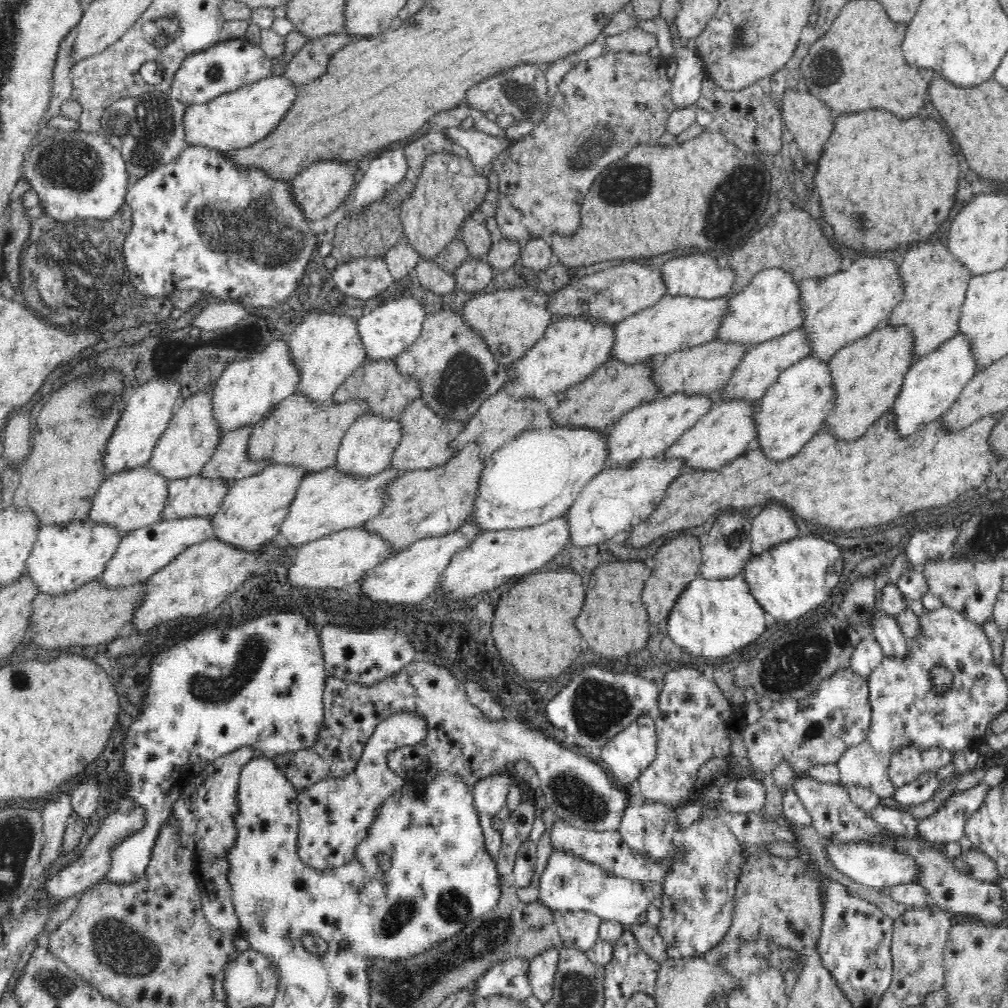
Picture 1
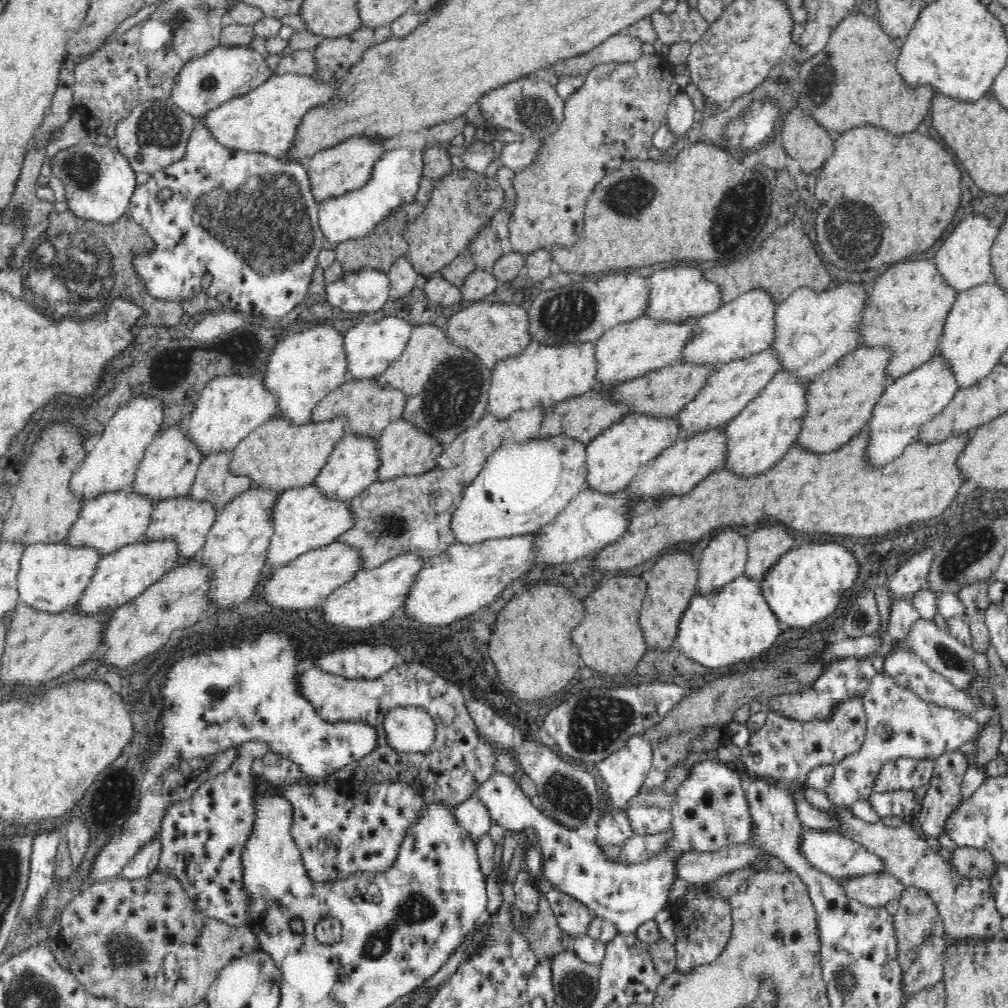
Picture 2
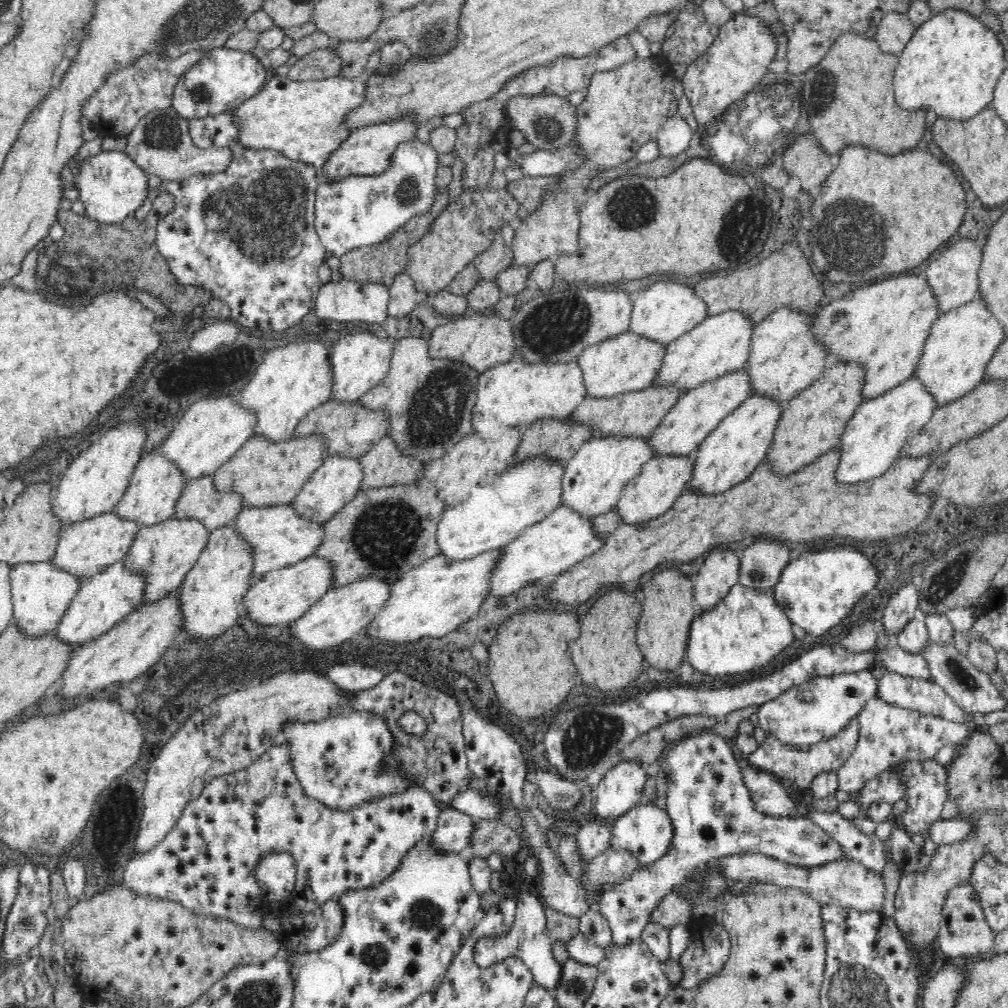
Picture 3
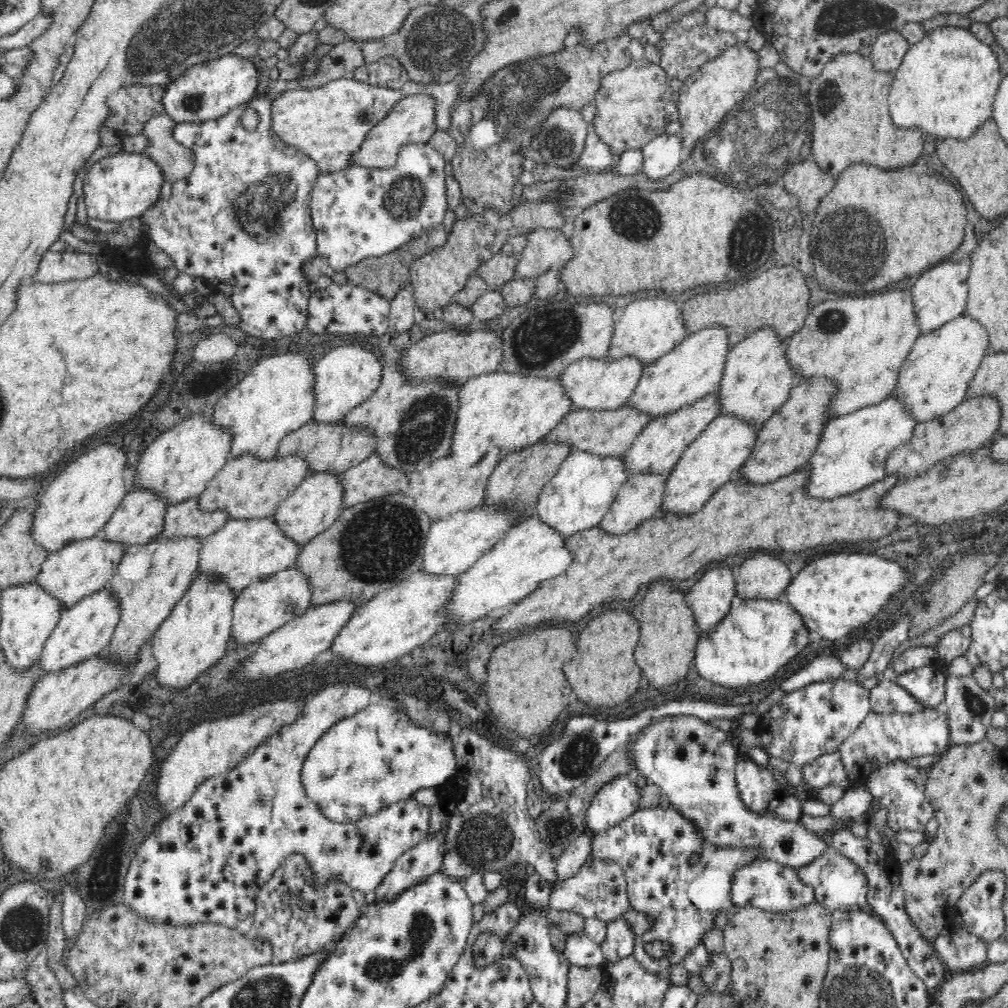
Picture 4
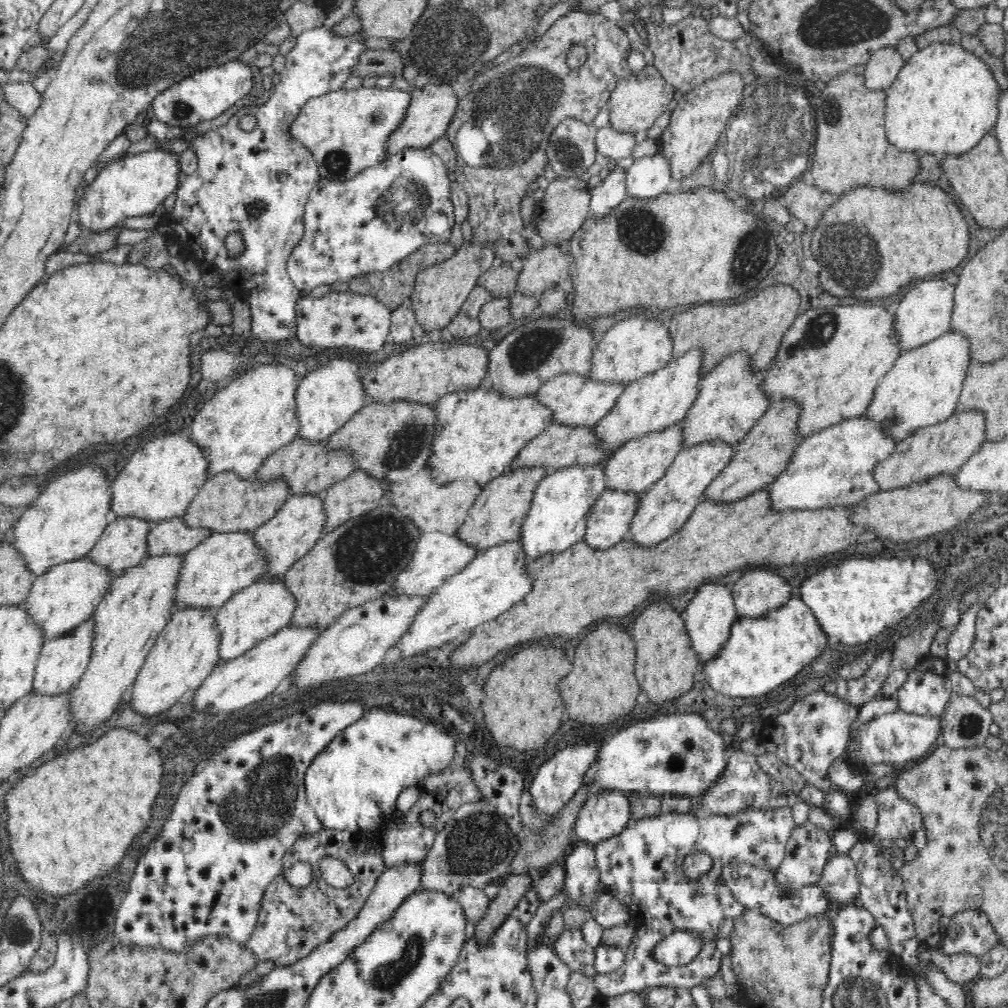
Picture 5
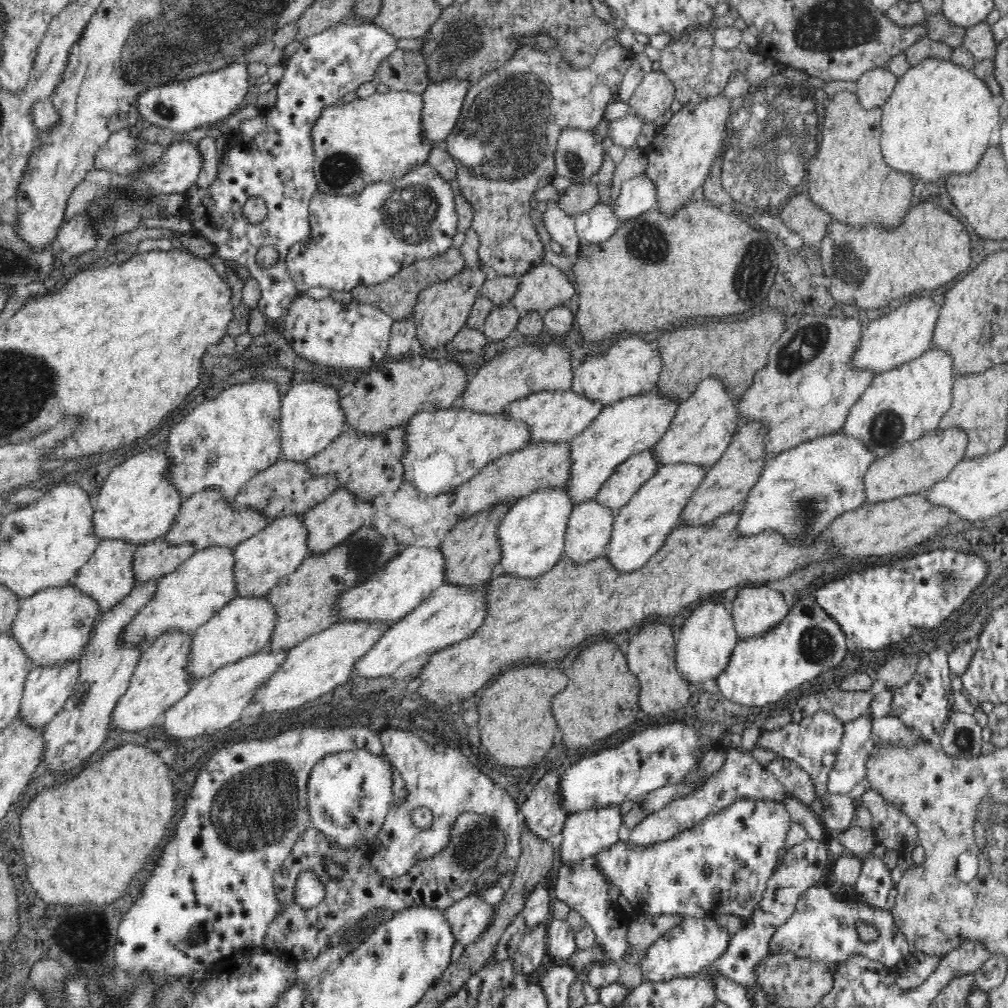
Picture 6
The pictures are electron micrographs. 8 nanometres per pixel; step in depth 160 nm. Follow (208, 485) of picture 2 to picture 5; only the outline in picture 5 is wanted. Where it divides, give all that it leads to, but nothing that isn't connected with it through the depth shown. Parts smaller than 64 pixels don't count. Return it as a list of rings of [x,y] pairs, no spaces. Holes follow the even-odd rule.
[[[184,516],[166,517],[154,522],[148,534],[148,555],[185,554],[212,533],[210,527],[194,527],[186,523]]]

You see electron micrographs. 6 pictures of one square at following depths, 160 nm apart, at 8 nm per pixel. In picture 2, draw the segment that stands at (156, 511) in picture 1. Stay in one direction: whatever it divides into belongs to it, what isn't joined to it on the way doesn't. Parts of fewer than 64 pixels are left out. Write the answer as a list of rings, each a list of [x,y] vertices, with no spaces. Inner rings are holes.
[[[116,489],[85,500],[83,509],[74,522],[66,541],[72,545],[94,545],[102,554],[112,552],[122,545],[142,539],[152,518],[155,502],[145,494],[130,489]]]

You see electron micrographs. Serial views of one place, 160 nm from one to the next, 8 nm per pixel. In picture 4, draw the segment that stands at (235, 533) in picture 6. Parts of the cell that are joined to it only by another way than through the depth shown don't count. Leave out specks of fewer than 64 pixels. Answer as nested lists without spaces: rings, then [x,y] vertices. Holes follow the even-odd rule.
[[[244,452],[238,458],[231,457],[229,462],[214,475],[201,493],[202,509],[228,509],[230,519],[246,517],[274,517],[276,509],[311,472],[309,460],[303,454],[272,457],[263,460],[252,452]]]

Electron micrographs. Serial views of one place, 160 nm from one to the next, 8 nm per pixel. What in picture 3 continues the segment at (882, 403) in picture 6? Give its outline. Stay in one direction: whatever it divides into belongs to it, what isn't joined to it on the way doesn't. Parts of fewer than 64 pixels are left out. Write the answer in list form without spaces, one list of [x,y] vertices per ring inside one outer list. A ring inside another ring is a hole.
[[[976,296],[941,313],[930,330],[915,374],[934,393],[938,406],[945,405],[968,394],[985,379],[986,366],[1006,338],[1004,327],[988,307],[988,301]]]

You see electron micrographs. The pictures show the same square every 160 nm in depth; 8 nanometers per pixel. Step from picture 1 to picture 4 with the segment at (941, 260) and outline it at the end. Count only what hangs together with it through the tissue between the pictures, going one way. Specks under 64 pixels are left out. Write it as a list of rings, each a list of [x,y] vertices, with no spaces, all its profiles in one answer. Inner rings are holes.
[[[886,288],[880,292],[828,296],[811,308],[804,324],[790,336],[788,357],[792,369],[802,379],[820,376],[838,381],[838,396],[832,400],[830,411],[832,416],[845,415],[866,405],[876,404],[895,391],[900,370],[921,334],[912,288]]]

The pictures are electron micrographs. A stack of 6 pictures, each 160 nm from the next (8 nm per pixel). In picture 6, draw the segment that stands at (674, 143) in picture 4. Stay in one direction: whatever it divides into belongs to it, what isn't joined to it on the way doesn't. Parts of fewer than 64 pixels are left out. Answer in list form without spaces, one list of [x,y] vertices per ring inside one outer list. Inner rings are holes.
[[[642,172],[632,176],[620,186],[620,194],[613,202],[614,211],[619,221],[638,216],[656,207],[658,203],[658,187],[650,175]]]

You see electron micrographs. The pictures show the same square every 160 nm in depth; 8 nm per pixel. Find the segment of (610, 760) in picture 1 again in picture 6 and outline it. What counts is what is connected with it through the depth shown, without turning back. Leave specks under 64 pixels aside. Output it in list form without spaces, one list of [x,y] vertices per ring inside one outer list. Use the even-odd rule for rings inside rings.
[[[619,805],[572,812],[564,826],[560,855],[562,862],[592,858],[597,852],[618,841],[622,824]]]

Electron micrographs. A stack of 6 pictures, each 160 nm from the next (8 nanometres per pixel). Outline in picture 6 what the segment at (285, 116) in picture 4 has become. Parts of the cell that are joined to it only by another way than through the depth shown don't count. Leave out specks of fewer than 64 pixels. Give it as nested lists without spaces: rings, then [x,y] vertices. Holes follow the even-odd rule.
[[[389,91],[386,94],[375,92],[372,96],[356,98],[346,104],[326,105],[310,127],[317,189],[342,195],[357,193],[372,181],[397,179],[414,163],[426,161],[429,150],[435,145],[425,142],[419,134],[421,108],[422,96],[409,91]]]

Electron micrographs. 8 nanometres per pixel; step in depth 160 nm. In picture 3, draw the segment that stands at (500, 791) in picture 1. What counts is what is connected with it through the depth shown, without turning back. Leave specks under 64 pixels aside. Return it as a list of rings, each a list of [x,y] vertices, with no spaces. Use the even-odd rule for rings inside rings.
[[[453,807],[438,816],[436,830],[431,834],[438,849],[450,852],[465,852],[472,844],[472,834],[478,830],[476,820]]]

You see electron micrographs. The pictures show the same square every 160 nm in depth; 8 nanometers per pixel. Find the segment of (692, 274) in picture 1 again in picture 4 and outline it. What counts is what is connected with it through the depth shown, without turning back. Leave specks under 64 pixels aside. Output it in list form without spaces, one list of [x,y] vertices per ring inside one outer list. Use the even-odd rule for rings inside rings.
[[[667,292],[662,296],[658,296],[658,294],[646,296],[646,298],[638,296],[618,312],[612,344],[610,344],[607,355],[610,357],[636,355],[644,361],[644,366],[648,366],[658,357],[670,352],[670,349],[680,344],[688,335],[684,311]]]

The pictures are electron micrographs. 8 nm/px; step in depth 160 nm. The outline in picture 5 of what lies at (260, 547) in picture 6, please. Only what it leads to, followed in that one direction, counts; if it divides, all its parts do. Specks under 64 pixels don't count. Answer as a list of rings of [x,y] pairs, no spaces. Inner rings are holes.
[[[323,493],[291,494],[286,503],[275,512],[275,515],[256,527],[253,532],[254,539],[266,551],[266,557],[268,557],[266,575],[285,575],[289,566],[294,564],[298,557],[304,556],[326,532],[326,509]]]

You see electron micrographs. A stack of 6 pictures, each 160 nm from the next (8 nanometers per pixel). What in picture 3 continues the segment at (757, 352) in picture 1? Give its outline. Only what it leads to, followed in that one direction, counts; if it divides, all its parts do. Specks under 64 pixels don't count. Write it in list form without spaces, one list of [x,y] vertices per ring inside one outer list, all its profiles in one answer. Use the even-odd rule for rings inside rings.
[[[745,366],[688,389],[664,416],[660,427],[651,434],[656,455],[686,456],[694,453],[726,416],[754,395],[752,375]]]

